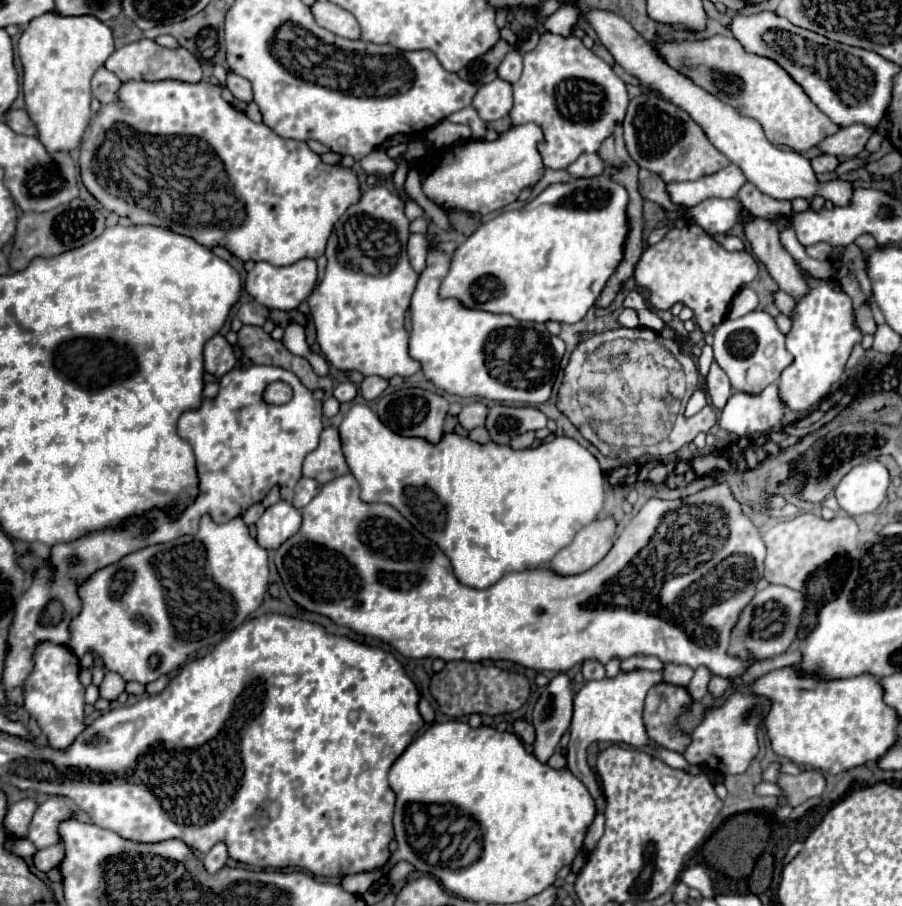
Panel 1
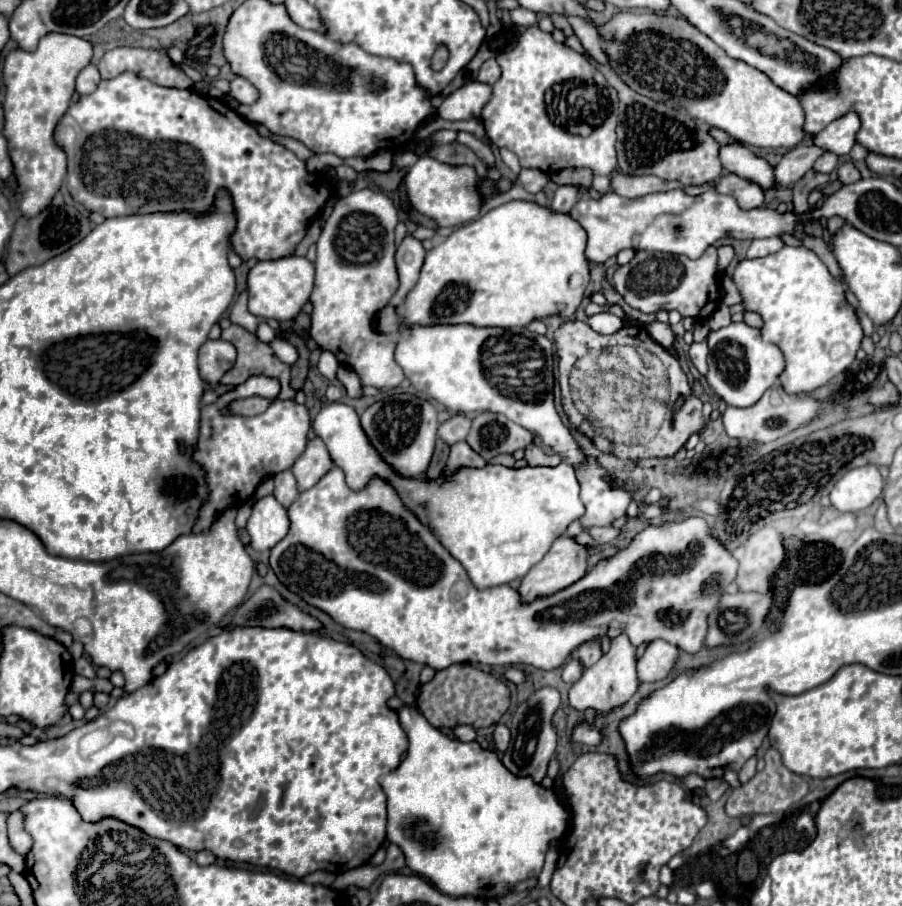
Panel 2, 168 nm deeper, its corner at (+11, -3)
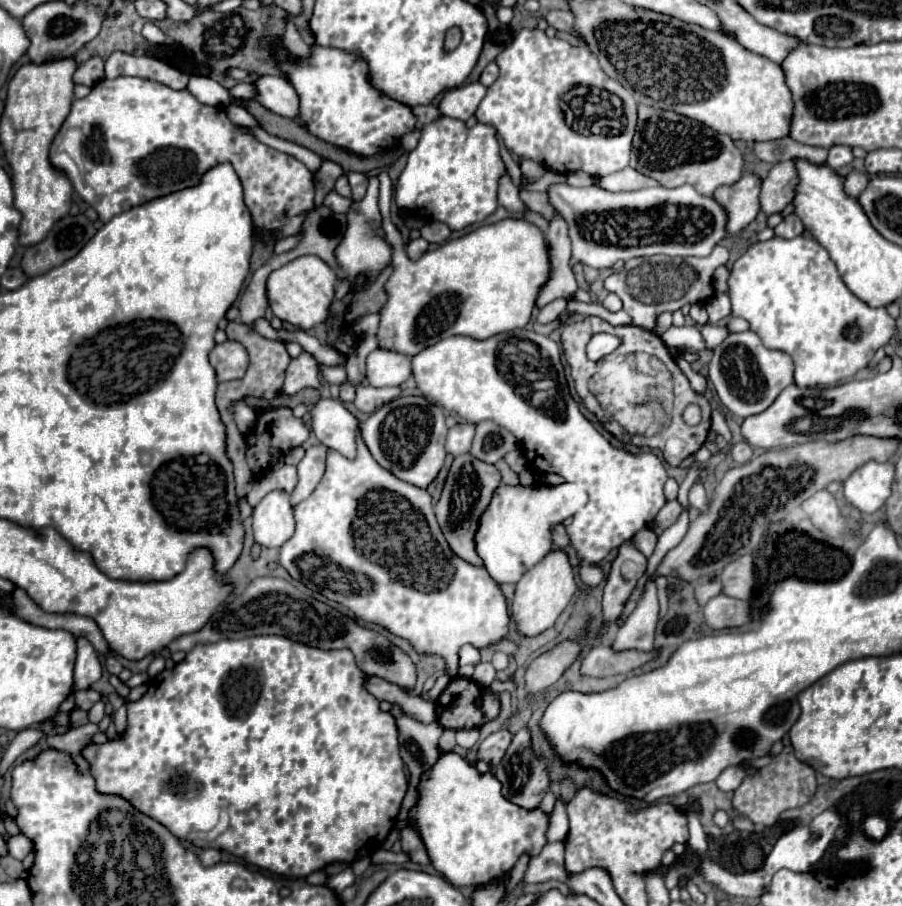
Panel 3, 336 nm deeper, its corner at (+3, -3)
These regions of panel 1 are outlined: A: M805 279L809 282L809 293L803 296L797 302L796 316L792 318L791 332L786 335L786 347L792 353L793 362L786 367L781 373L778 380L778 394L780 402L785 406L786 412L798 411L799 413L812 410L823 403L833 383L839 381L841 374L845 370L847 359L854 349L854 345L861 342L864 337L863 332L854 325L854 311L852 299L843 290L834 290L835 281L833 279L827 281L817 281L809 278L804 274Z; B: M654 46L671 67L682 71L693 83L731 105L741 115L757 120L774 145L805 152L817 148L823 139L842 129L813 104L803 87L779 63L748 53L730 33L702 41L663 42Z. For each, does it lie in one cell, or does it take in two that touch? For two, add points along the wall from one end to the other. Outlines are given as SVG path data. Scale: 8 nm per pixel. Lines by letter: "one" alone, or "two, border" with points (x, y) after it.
A: one
B: one

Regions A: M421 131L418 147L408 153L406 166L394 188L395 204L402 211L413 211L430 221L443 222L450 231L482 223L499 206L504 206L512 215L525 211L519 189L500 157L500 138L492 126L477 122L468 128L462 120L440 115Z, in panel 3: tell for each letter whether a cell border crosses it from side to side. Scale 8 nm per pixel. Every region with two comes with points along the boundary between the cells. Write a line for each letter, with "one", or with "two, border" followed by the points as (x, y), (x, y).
A: two, border (506, 173), (497, 182), (496, 199), (499, 205)

